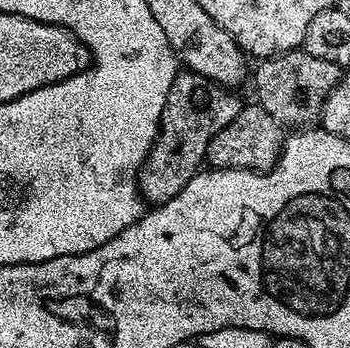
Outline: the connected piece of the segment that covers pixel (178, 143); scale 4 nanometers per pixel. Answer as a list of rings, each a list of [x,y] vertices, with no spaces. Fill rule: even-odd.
[[[184,69],[177,74],[174,85],[170,85],[165,106],[162,109],[160,128],[156,131],[148,156],[140,167],[140,174],[136,176],[136,186],[145,204],[159,205],[182,193],[184,186],[194,178],[207,160],[210,141],[223,127],[230,125],[230,121],[234,121],[234,117],[238,117],[238,113],[246,105],[245,100],[240,100],[236,94],[235,90],[219,87],[214,81],[196,75],[190,70]]]

